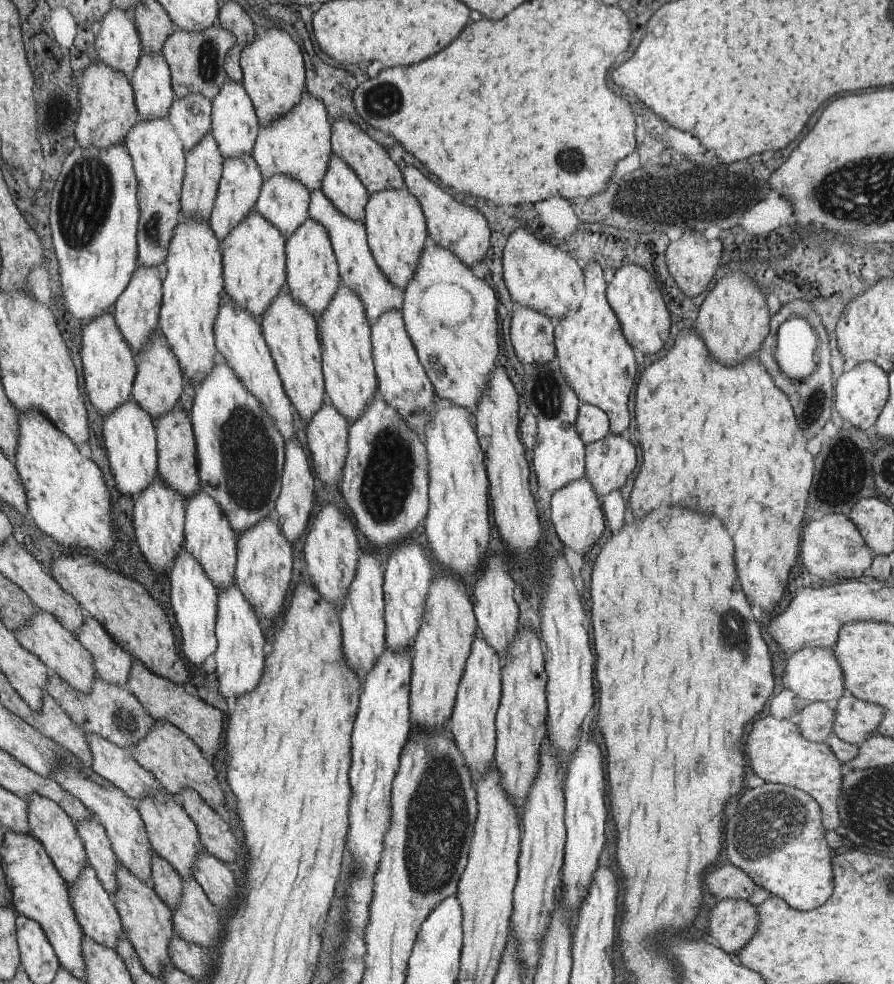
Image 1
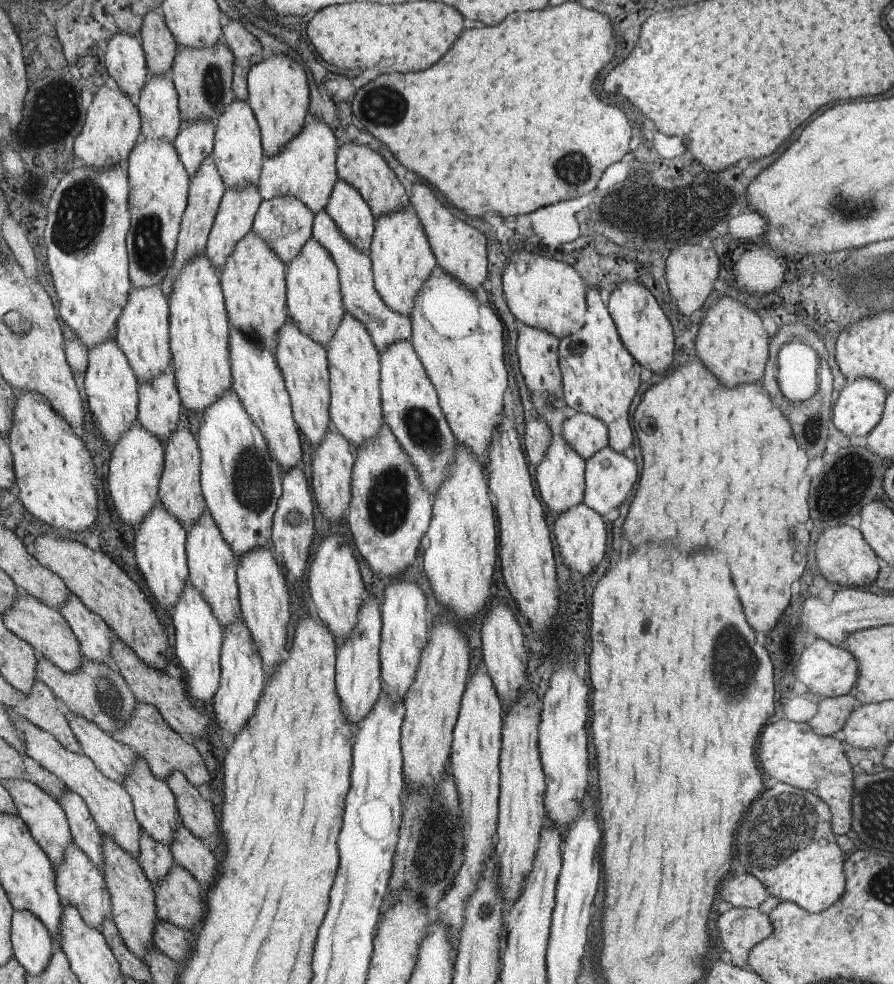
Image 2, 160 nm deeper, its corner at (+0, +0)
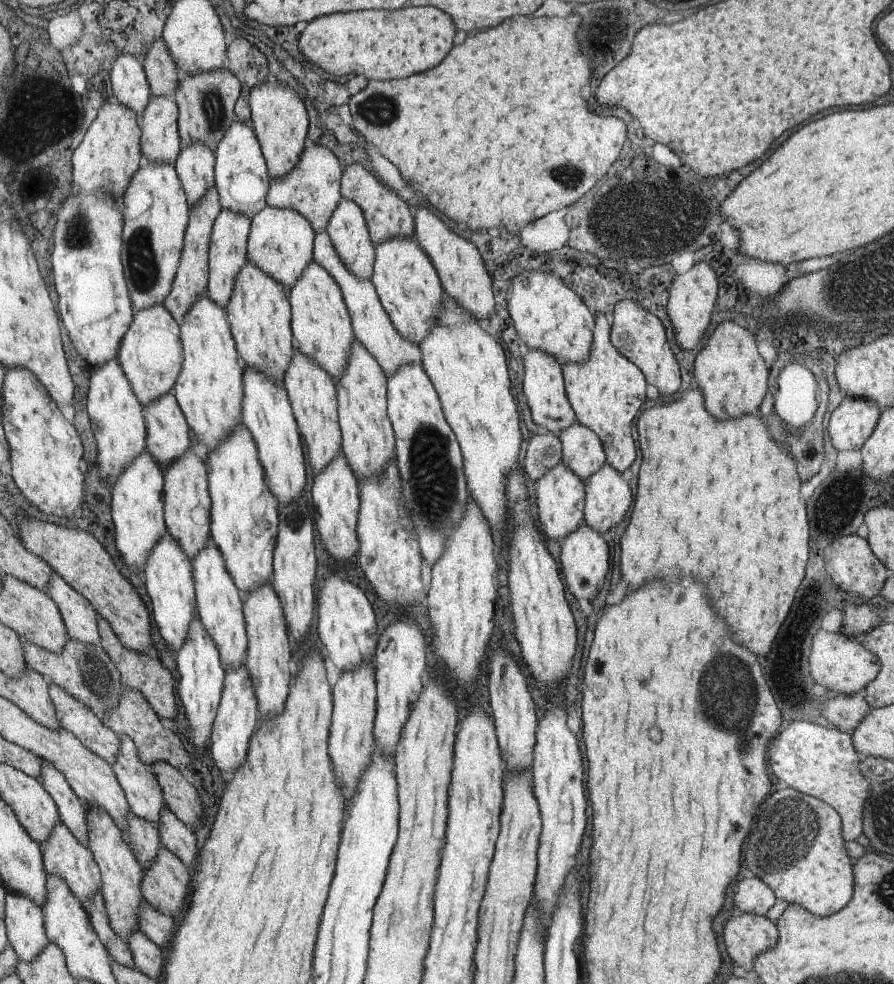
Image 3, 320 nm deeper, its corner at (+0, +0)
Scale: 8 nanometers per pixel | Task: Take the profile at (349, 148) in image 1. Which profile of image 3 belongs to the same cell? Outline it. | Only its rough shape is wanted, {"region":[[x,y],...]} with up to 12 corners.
{"region":[[361,165],[341,196],[361,208],[374,248],[414,234],[407,204]]}

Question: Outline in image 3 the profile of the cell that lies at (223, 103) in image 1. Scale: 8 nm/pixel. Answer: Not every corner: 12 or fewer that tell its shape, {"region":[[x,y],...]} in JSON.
{"region":[[235,119],[214,150],[221,209],[251,220],[270,182],[251,125]]}

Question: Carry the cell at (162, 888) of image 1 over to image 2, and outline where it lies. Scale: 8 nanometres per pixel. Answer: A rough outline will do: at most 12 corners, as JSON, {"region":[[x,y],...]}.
{"region":[[140,832],[137,862],[153,885],[174,863],[168,846]]}

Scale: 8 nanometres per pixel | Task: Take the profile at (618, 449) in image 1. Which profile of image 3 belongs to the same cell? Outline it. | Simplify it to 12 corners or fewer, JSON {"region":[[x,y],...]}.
{"region":[[604,462],[584,480],[583,524],[600,535],[631,506],[629,486]]}

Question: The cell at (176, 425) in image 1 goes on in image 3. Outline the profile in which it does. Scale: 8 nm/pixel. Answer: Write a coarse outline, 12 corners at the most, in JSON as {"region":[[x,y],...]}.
{"region":[[191,450],[164,476],[167,535],[186,556],[209,544],[205,466]]}

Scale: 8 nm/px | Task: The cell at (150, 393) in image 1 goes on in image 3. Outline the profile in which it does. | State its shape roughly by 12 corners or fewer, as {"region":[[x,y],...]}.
{"region":[[172,392],[145,407],[145,450],[161,468],[189,452]]}

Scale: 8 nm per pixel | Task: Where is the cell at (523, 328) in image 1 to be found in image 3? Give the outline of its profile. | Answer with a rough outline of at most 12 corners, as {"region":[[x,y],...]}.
{"region":[[528,348],[521,386],[531,418],[558,438],[574,412],[561,366]]}

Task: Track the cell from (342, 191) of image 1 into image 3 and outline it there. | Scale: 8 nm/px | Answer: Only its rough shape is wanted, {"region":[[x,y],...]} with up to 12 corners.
{"region":[[341,197],[325,231],[344,267],[370,281],[375,248]]}

